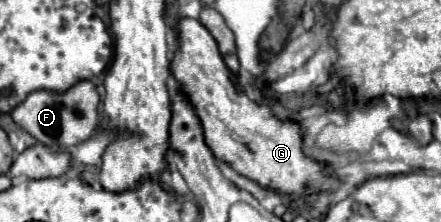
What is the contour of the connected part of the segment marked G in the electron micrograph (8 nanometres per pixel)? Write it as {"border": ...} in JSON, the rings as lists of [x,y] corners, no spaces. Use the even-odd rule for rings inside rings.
{"border":[[[180,18],[176,30],[178,48],[172,58],[172,76],[200,118],[206,146],[212,150],[214,158],[226,162],[242,176],[294,198],[310,194],[304,190],[306,186],[332,192],[338,184],[318,162],[302,152],[300,126],[296,122],[282,122],[274,118],[268,106],[252,102],[238,84],[234,86],[234,78],[222,60],[216,40],[200,24],[200,20]]]}

